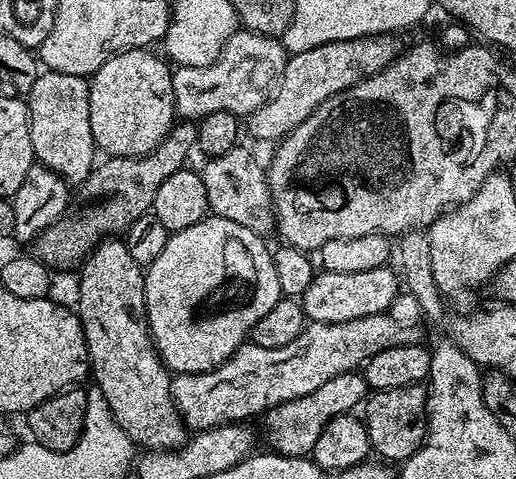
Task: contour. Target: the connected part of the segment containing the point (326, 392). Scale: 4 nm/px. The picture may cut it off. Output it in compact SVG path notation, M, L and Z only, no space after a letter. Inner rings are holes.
M357 371L339 373L331 377L331 381L323 381L319 389L307 393L307 397L299 397L295 401L281 403L278 407L271 407L264 412L265 439L270 443L272 450L278 455L286 457L305 457L310 454L318 439L323 433L323 425L331 421L336 415L348 415L354 410L353 406L360 404L366 398L364 374Z

